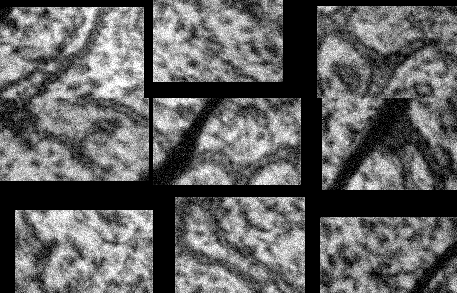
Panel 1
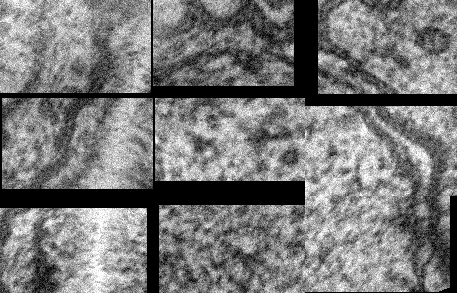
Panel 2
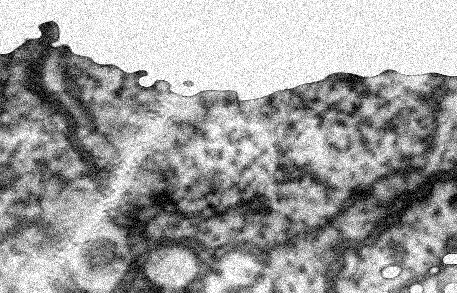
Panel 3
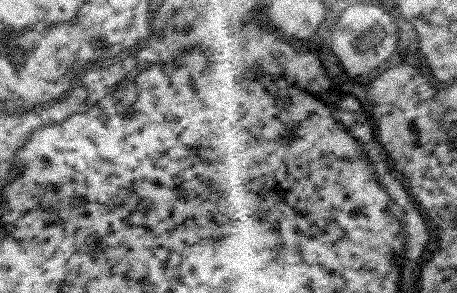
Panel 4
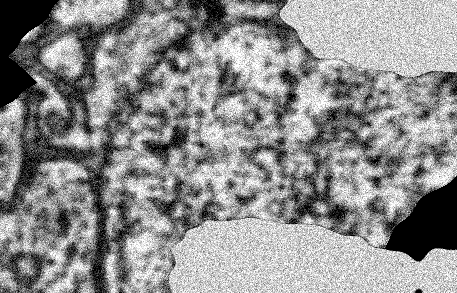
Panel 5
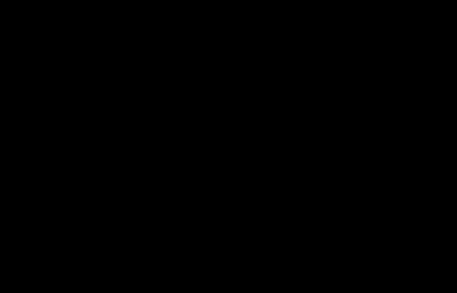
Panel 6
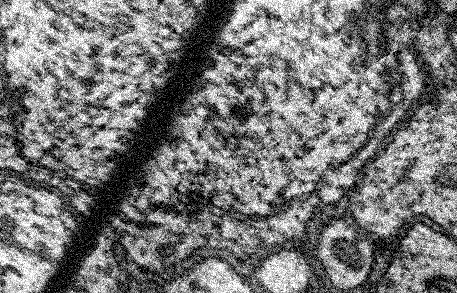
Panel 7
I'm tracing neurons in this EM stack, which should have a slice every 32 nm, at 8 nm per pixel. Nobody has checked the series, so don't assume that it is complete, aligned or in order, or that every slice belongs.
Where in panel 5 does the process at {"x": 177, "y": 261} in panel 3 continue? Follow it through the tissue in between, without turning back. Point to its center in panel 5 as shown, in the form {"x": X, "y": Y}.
{"x": 64, "y": 57}

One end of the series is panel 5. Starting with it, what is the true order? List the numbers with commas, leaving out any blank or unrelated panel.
5, 1, 4, 7, 2, 3

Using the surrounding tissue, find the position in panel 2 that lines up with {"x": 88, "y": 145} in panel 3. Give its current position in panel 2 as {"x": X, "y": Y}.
{"x": 374, "y": 89}

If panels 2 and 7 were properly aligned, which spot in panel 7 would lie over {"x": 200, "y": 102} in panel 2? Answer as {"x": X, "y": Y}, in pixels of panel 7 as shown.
{"x": 194, "y": 179}

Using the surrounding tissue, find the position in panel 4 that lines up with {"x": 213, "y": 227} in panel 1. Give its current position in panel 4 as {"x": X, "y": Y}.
{"x": 22, "y": 143}

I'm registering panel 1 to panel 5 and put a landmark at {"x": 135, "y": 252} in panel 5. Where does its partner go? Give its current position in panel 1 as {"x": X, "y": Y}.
{"x": 52, "y": 39}

